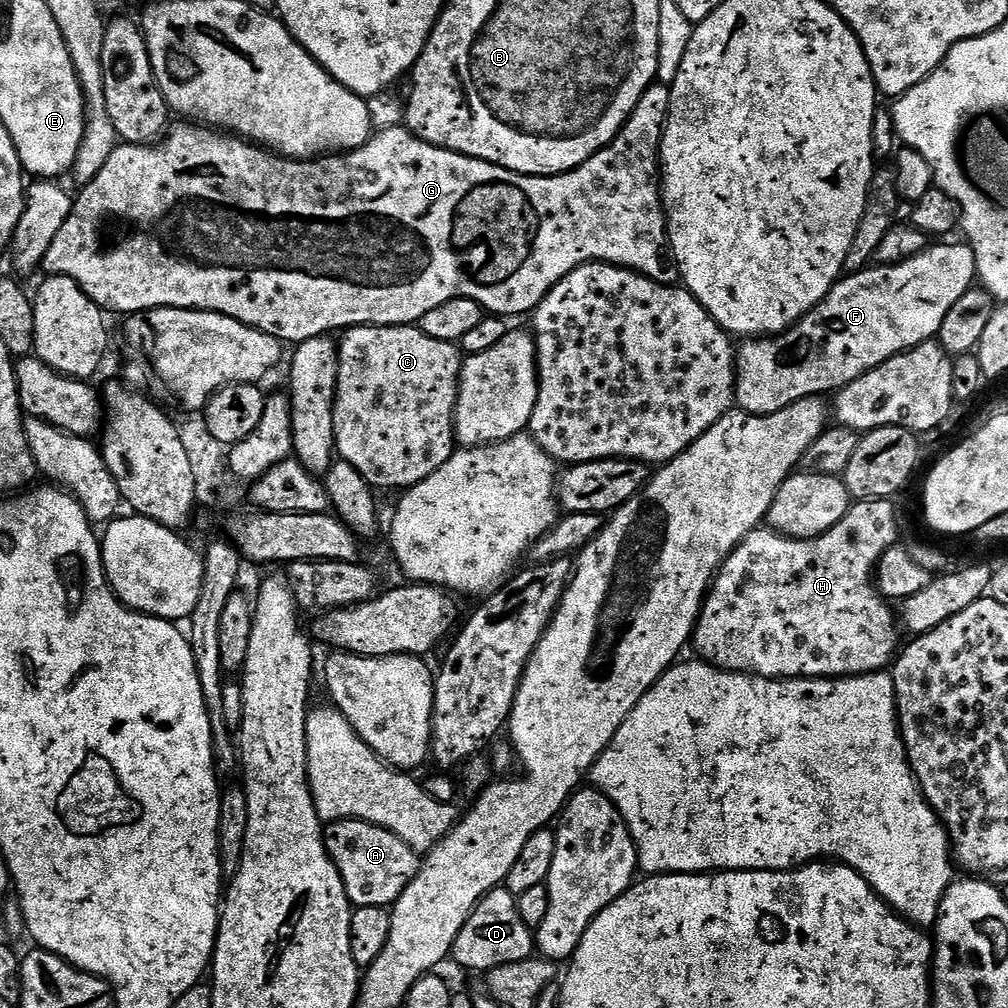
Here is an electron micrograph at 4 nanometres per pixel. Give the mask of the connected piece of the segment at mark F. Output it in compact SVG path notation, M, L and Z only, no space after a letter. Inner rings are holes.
M952 242L933 243L936 244L933 248L932 245L925 247L923 252L901 260L898 264L869 266L862 272L853 272L845 275L836 281L835 286L826 294L826 298L822 298L822 302L818 302L818 306L814 306L810 309L797 324L793 324L792 327L785 330L785 332L780 333L778 336L745 339L743 343L741 343L744 345L739 345L736 354L735 403L738 405L739 411L746 412L749 416L765 416L766 414L774 414L778 410L782 410L786 406L790 406L794 402L798 402L807 396L823 397L825 395L824 392L835 394L850 382L854 382L858 378L865 376L870 370L882 366L882 362L894 358L898 353L908 352L922 342L939 337L942 322L946 319L946 314L950 314L950 306L954 306L954 302L958 302L958 298L962 298L962 294L966 294L969 288L973 287L974 281L977 279L975 256L972 253L971 247L964 242L961 242L961 244L948 243Z

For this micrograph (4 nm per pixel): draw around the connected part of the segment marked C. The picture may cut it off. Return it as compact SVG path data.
M363 324L339 337L340 369L334 402L334 438L339 459L350 462L373 489L407 490L452 456L456 443L456 399L462 352L456 344L430 338L418 326Z

